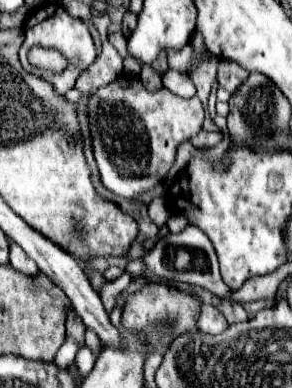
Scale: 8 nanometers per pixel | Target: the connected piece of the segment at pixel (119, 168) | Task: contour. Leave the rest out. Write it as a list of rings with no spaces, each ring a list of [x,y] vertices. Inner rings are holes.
[[[121,73],[113,83],[91,93],[87,119],[91,145],[97,161],[101,185],[125,199],[137,199],[163,181],[175,159],[175,149],[201,131],[203,105],[197,97],[181,99],[161,87],[151,93],[139,77]]]

